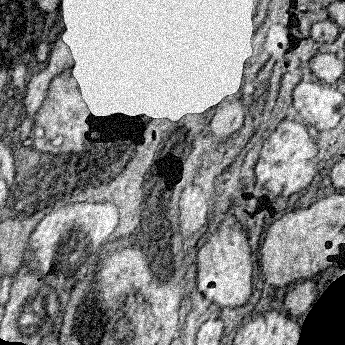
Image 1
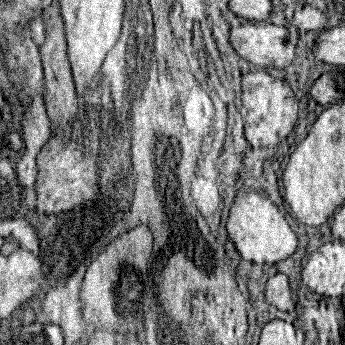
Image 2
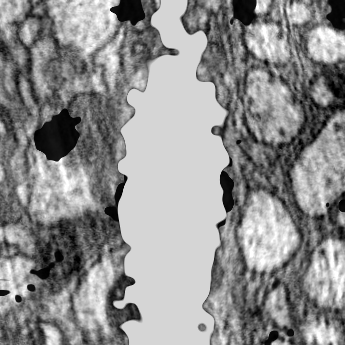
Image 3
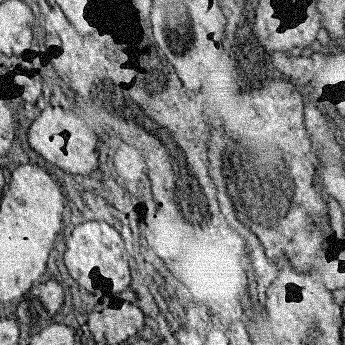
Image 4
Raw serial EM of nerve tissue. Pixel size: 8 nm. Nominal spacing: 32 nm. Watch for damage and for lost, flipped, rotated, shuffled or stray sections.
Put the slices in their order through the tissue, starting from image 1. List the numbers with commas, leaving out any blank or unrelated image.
1, 2, 3, 4

